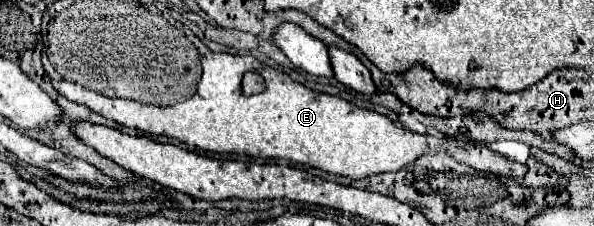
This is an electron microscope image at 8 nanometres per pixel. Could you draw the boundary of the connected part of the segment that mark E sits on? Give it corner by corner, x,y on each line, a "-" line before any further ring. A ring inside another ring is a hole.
203,45
203,55
199,61
201,75
197,75
197,87
193,89
193,95
189,99
183,99
181,103
141,103
141,99
109,99
109,95
97,95
97,103
81,103
89,107
91,111
117,121
119,125
149,133
149,135
163,135
171,139
179,139
191,147
199,147
203,151
213,153
243,153
251,157
263,157
263,159
287,159
301,165
311,165
317,169
323,169
333,175
345,175
351,179
363,179
375,173
385,171
399,171
407,163
413,163
419,155
435,149
435,151
447,151
453,159
457,159
463,165
469,165
477,171
493,173
499,177
509,179
523,179
527,173
527,165
515,163
505,159
499,153
493,153
485,145
477,145
473,141
455,137
455,139
435,139
423,133
413,133
403,127
397,127
389,117
379,115
369,109
361,109
353,103
347,103
341,97
325,95
311,91
303,87
301,83
295,83
289,75
275,71
273,67
267,67
265,63
257,61
252,56
229,55
229,53
213,53
-
245,71
257,71
265,79
265,91
245,97
241,93
241,77

